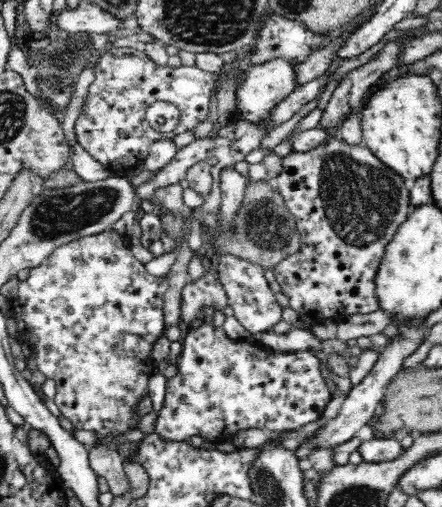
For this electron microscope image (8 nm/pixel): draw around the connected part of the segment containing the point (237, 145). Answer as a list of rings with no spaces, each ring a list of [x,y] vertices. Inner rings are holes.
[[[234,119],[229,125],[220,128],[216,137],[201,137],[200,140],[192,141],[192,144],[188,144],[188,146],[178,149],[176,156],[160,170],[158,174],[154,174],[154,176],[148,178],[144,184],[140,184],[140,186],[135,188],[137,200],[139,202],[143,200],[154,202],[154,198],[160,190],[166,189],[168,186],[179,185],[182,180],[186,179],[188,169],[192,168],[194,164],[204,162],[210,157],[216,157],[219,160],[218,164],[212,166],[210,169],[212,178],[214,178],[211,191],[204,197],[206,203],[193,213],[192,223],[189,226],[191,233],[187,239],[188,246],[195,255],[202,253],[205,245],[201,237],[201,221],[199,219],[201,219],[200,216],[202,212],[214,212],[222,204],[220,174],[224,168],[231,167],[236,164],[236,162],[244,161],[247,154],[250,154],[252,150],[256,150],[256,148],[260,146],[260,140],[263,138],[262,129],[263,126],[254,127],[252,124],[242,122],[239,119]]]

